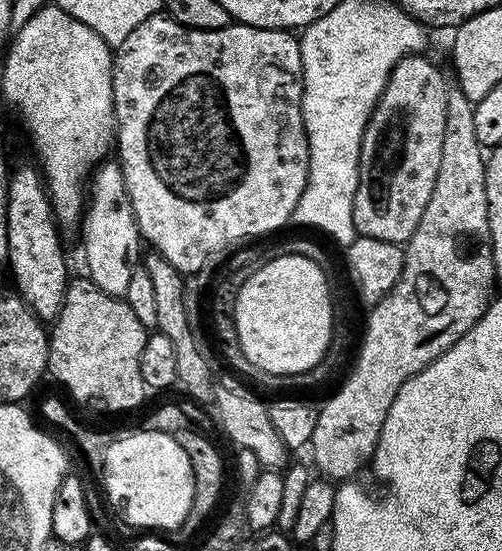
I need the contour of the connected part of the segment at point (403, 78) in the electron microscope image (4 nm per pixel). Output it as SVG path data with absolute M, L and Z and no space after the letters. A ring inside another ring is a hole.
M415 54L412 56L405 56L399 64L390 71L390 77L388 78L388 82L384 86L384 90L380 94L380 98L378 99L378 105L374 108L374 113L370 116L370 120L366 123L366 129L364 130L364 134L362 135L362 146L370 146L372 142L374 142L374 138L376 136L380 136L380 130L382 128L392 128L392 126L406 126L408 128L408 134L402 134L402 136L408 136L408 144L406 144L406 150L408 150L408 154L406 154L406 166L402 166L402 170L400 170L400 174L402 174L402 178L398 176L398 180L394 182L394 186L392 186L392 192L390 192L390 198L388 198L388 212L370 212L368 214L368 218L366 215L359 211L356 216L357 224L356 230L364 230L364 236L375 236L376 238L380 238L381 240L385 240L387 238L397 238L399 241L406 242L413 231L417 228L417 223L420 222L421 214L424 212L424 208L428 204L428 200L432 196L432 188L436 183L436 174L439 173L440 167L440 154L443 149L443 139L444 139L444 124L445 124L445 100L446 100L446 92L448 89L448 82L446 82L445 78L442 77L442 72L437 68L436 65L433 64L430 60L425 60L425 55ZM392 194L402 194L400 196L400 202L398 204L394 204L392 202Z

